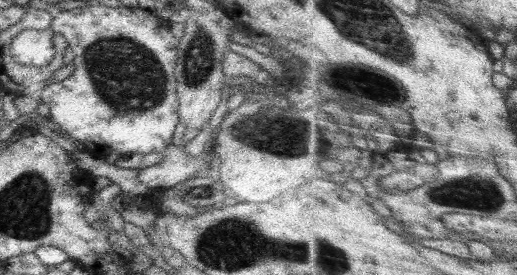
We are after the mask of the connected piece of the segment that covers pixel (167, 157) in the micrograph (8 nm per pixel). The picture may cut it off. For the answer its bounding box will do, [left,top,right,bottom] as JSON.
[137,141,210,190]

